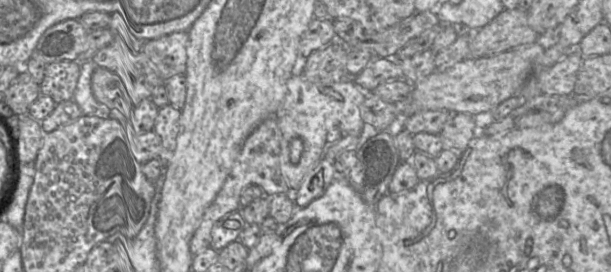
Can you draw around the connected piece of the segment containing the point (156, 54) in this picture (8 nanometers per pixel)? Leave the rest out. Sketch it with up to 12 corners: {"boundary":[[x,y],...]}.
{"boundary":[[188,33],[145,41],[143,53],[166,81],[184,75]]}

